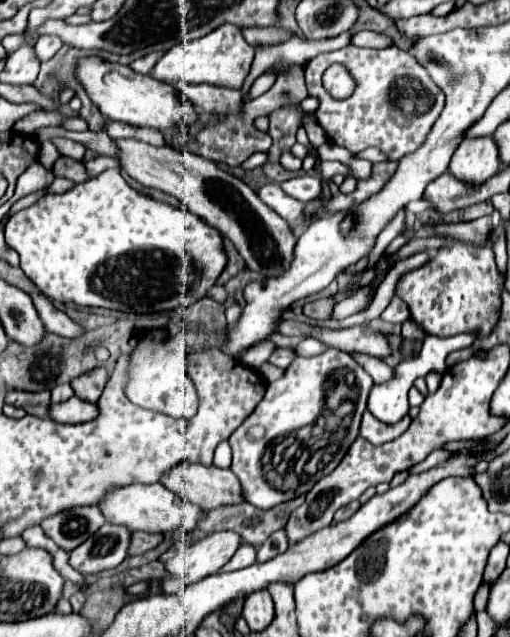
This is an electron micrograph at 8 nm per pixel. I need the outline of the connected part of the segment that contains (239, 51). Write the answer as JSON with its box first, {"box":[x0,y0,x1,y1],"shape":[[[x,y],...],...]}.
{"box":[152,23,254,89],"shape":[[[230,23],[214,29],[210,35],[204,35],[194,41],[180,43],[166,51],[152,69],[152,77],[164,83],[190,83],[190,85],[220,85],[228,89],[242,89],[250,65],[254,59],[254,47],[246,43],[242,29]]]}

